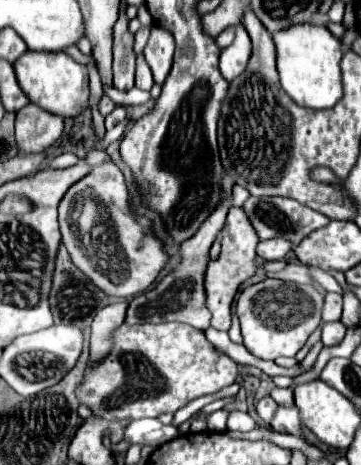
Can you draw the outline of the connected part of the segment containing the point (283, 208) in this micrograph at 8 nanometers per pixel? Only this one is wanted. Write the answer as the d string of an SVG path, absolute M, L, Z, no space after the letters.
M250 197L242 209L246 211L252 227L256 229L256 233L262 241L282 237L282 239L292 243L292 251L302 243L304 237L308 237L308 233L330 223L330 219L326 215L312 211L312 209L308 209L308 207L300 205L298 201L288 199L288 197Z

